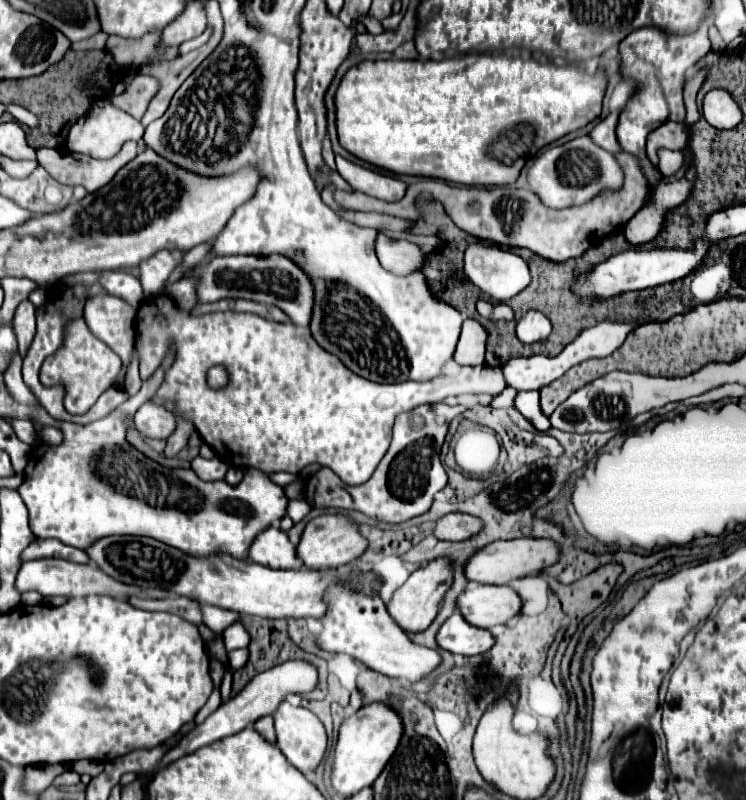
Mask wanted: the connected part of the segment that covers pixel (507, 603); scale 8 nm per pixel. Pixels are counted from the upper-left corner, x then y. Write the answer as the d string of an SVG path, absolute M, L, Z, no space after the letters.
M472 583L456 601L462 617L482 629L506 623L520 613L520 597L506 585Z

